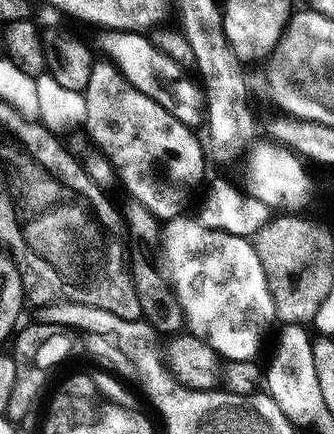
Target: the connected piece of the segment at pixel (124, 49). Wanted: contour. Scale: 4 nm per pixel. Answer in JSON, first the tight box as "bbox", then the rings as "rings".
{"bbox":[97,28,206,128],"rings":[[[105,28],[98,34],[101,35],[98,36],[97,42],[105,53],[102,55],[116,66],[119,73],[132,86],[139,88],[143,96],[151,96],[155,104],[167,108],[167,112],[175,116],[175,120],[179,120],[184,126],[197,128],[200,122],[202,125],[203,115],[206,113],[205,95],[200,85],[192,77],[189,79],[185,75],[188,73],[184,67],[175,64],[169,56],[159,52],[159,48],[155,48],[155,44],[151,44],[151,40],[144,33]]]}

